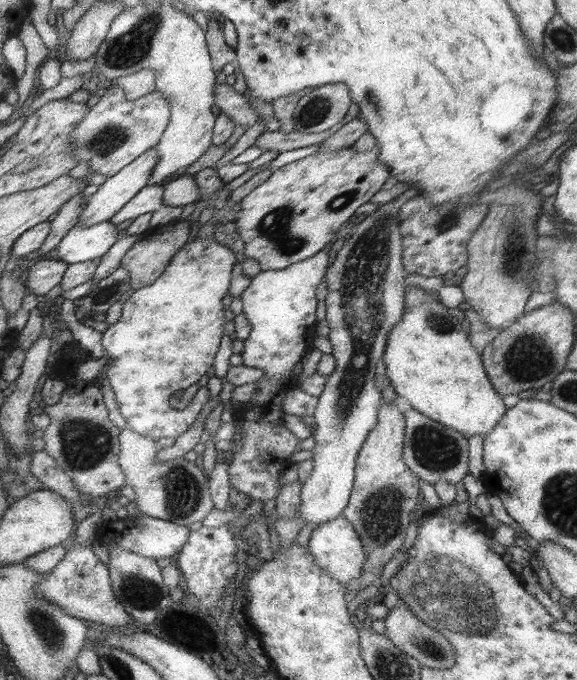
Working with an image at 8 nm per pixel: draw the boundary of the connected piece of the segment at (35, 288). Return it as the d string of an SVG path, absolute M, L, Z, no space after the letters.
M55 256L38 260L28 274L26 281L30 293L45 295L56 285L60 285L70 264Z

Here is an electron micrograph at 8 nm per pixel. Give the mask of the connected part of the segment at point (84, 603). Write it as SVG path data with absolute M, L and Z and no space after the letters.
M98 532L94 534L91 545L82 547L79 544L74 544L68 548L68 553L61 564L56 569L51 570L49 575L35 586L35 594L38 598L53 603L54 606L62 608L74 618L82 621L104 625L115 631L135 629L135 621L114 597L109 568L96 557L92 550L94 541L97 540L100 541Z

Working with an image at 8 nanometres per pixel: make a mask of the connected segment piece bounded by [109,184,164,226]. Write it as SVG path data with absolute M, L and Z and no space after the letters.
M148 184L128 204L124 204L122 210L116 212L109 221L117 226L126 220L134 220L142 214L156 212L163 204L162 196L164 196L164 186Z

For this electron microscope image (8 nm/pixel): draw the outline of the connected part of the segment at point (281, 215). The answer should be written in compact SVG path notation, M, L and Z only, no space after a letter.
M374 147L366 152L337 150L336 152L318 152L282 166L258 183L258 186L239 204L241 212L235 221L239 234L244 241L247 258L254 258L261 264L261 271L285 270L288 266L306 261L307 258L321 252L322 248L336 240L334 232L344 228L342 224L366 204L382 184L392 180L389 167L380 161L380 148Z

